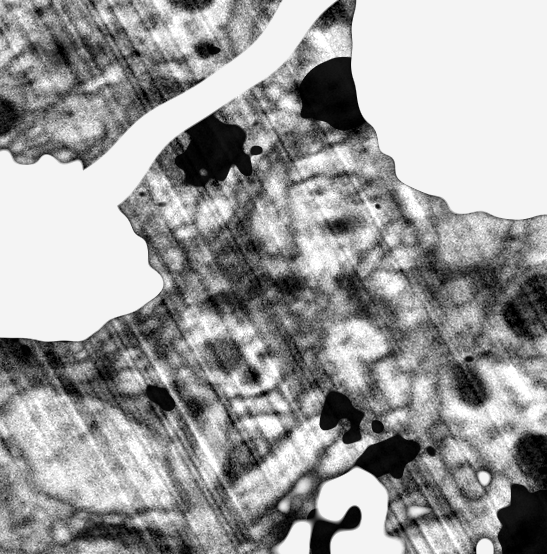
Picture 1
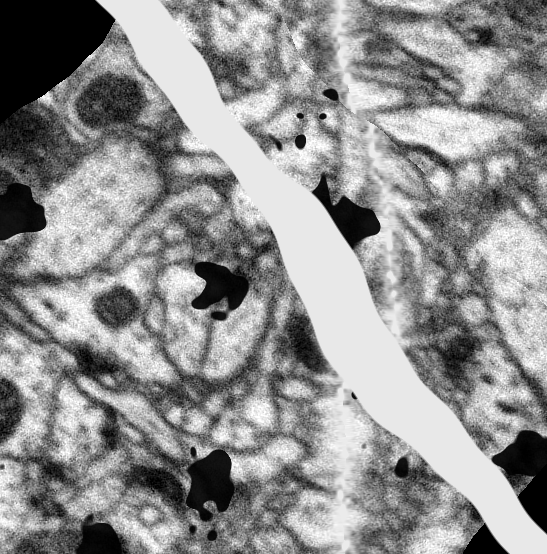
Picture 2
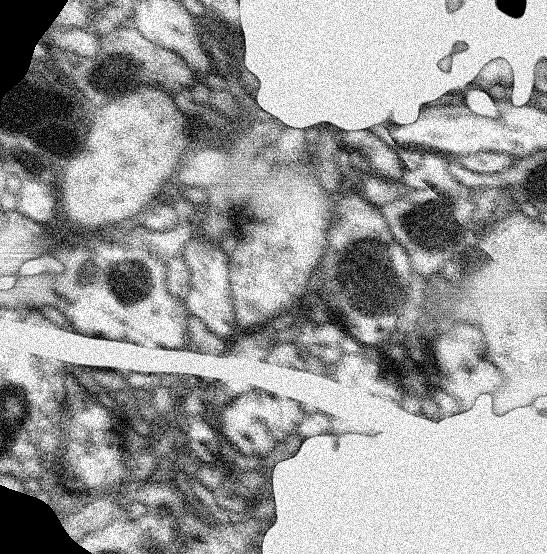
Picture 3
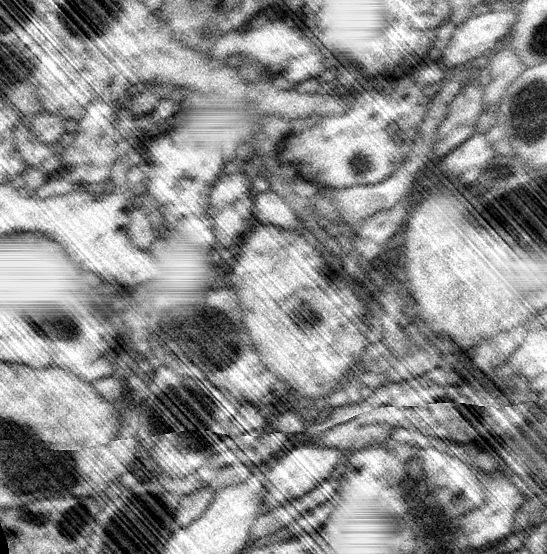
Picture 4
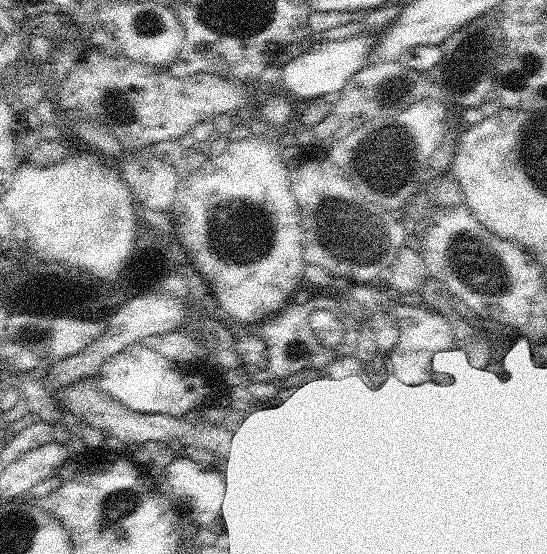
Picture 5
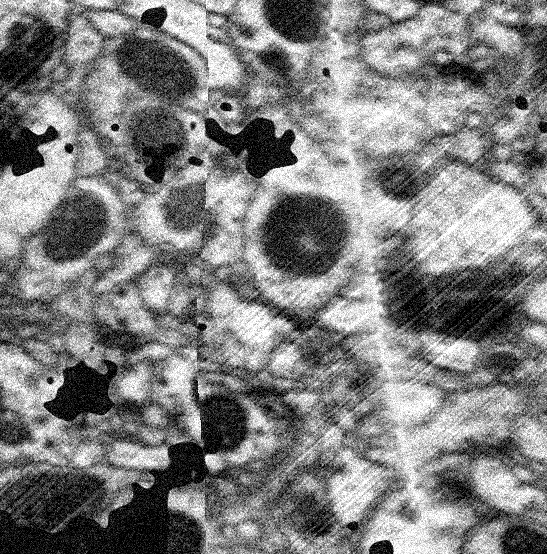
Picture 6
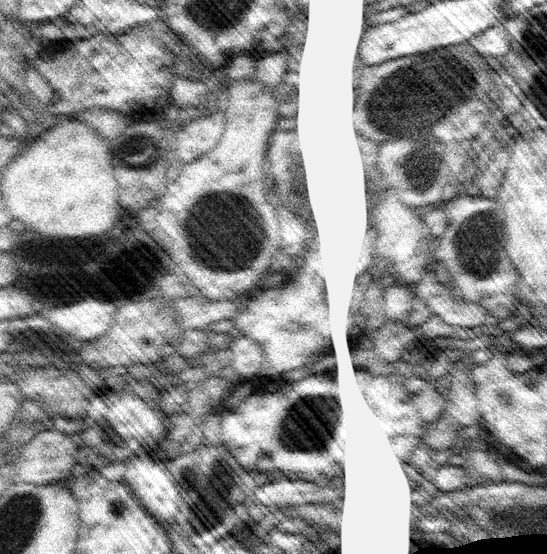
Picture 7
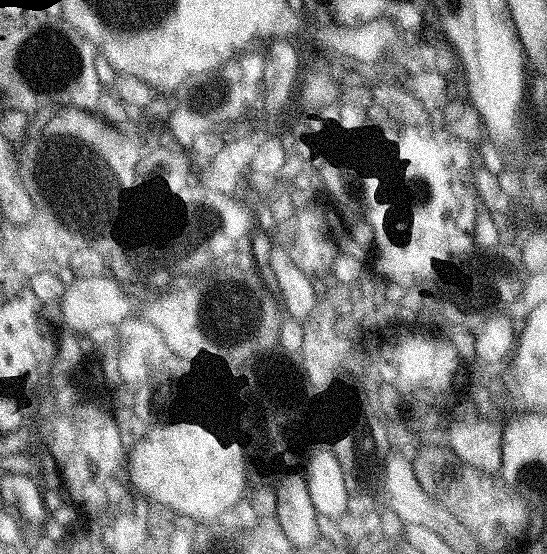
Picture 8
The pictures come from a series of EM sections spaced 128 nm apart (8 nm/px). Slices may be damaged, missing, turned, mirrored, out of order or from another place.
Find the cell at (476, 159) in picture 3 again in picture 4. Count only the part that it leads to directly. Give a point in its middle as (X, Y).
(191, 506)

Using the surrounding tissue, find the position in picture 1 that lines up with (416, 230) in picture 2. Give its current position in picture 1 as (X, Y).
(231, 401)

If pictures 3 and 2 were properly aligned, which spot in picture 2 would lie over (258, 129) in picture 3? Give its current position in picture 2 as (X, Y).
(278, 132)

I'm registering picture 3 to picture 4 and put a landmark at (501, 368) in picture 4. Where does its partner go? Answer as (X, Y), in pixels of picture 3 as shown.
(182, 44)

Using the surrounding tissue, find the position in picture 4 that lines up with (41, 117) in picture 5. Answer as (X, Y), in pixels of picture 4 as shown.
(521, 388)

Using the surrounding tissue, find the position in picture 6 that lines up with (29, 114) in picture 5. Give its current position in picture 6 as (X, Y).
(518, 139)

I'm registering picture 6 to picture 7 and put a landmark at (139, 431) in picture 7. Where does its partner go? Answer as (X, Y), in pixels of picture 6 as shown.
(384, 432)

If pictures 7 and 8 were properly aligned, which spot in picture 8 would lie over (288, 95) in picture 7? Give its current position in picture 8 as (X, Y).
(86, 267)

